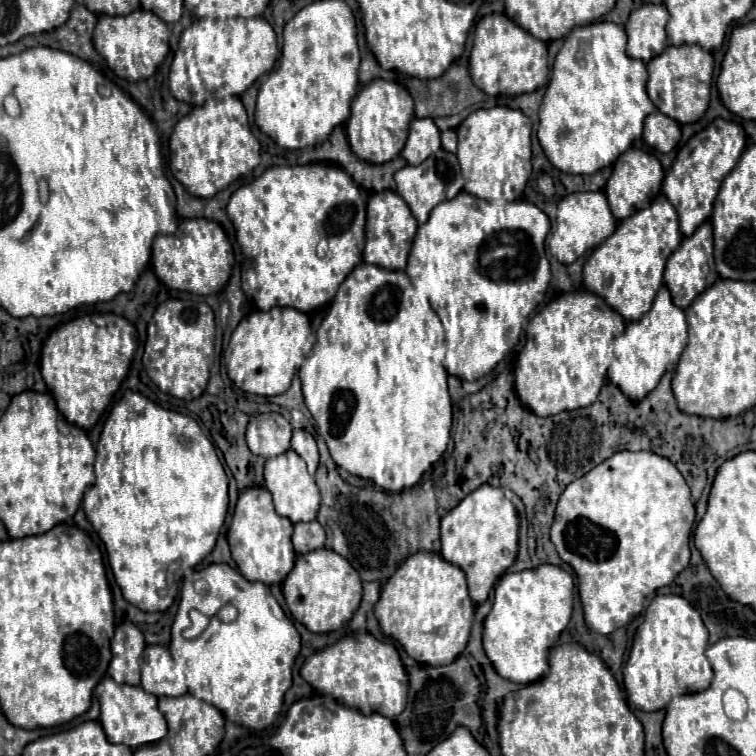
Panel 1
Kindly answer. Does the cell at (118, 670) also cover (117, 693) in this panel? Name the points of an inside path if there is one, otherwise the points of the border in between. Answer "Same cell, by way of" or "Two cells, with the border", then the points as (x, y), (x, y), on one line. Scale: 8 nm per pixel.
Two cells, with the border (107, 675), (109, 675), (115, 682), (117, 682), (117, 684), (128, 684), (129, 686), (140, 685)

